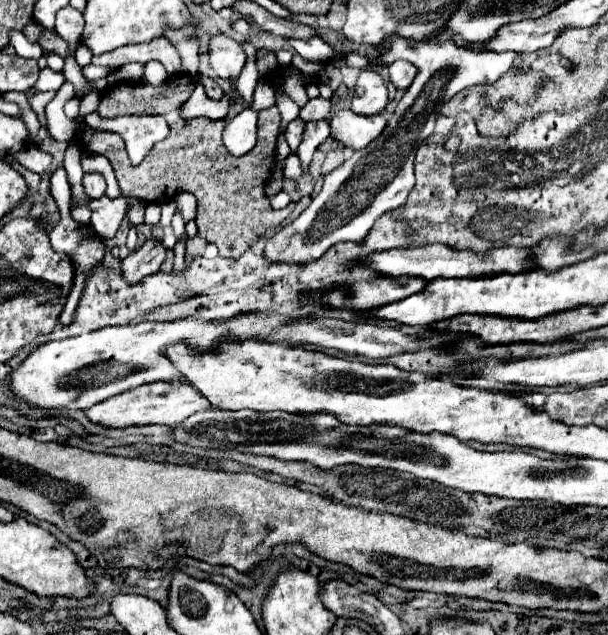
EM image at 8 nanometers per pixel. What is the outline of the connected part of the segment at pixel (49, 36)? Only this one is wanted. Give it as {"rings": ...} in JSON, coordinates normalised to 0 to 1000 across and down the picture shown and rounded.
{"rings":[[[79,46],[66,55],[66,71],[72,74],[72,83],[92,80],[92,83],[99,83],[102,90],[109,90],[109,83],[112,83],[109,65],[102,65],[102,58],[95,58],[92,52],[86,52],[86,49],[79,49]]]}

